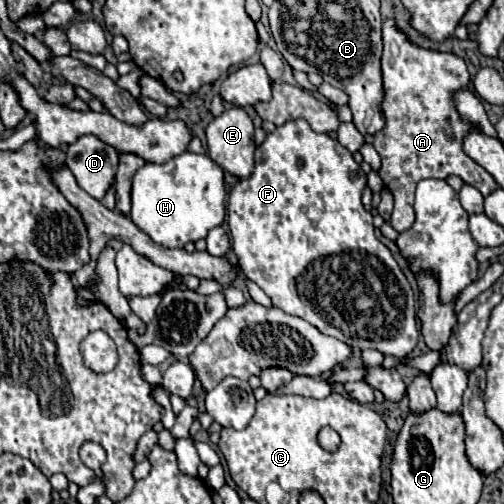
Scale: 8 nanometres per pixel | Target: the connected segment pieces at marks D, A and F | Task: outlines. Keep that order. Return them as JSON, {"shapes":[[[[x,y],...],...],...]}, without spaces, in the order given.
{"shapes":[[[[81,136],[65,150],[65,164],[71,168],[77,184],[97,200],[103,200],[109,184],[115,180],[117,162],[117,150],[97,136]]],[[[395,18],[383,20],[383,88],[385,88],[385,128],[375,134],[375,150],[381,156],[379,176],[395,198],[391,214],[391,226],[397,232],[405,232],[415,222],[413,194],[417,182],[423,178],[447,178],[451,174],[463,178],[463,182],[475,186],[483,196],[497,188],[487,170],[473,162],[461,148],[463,134],[473,130],[461,122],[451,104],[451,94],[457,88],[469,84],[469,72],[463,58],[453,52],[427,50],[409,40],[409,36],[397,26]]],[[[301,118],[289,120],[257,146],[253,174],[231,188],[227,224],[243,276],[255,282],[273,300],[273,306],[307,320],[351,348],[373,348],[385,356],[403,358],[417,346],[419,336],[413,290],[389,248],[373,232],[373,216],[361,202],[365,186],[367,174],[339,140],[313,132]]]]}

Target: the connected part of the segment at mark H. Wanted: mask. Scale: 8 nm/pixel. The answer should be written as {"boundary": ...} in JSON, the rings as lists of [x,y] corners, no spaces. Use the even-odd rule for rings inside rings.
{"boundary":[[[183,152],[163,164],[147,162],[133,176],[131,220],[137,228],[165,248],[183,248],[187,242],[205,238],[211,228],[225,220],[223,168],[207,154]]]}

